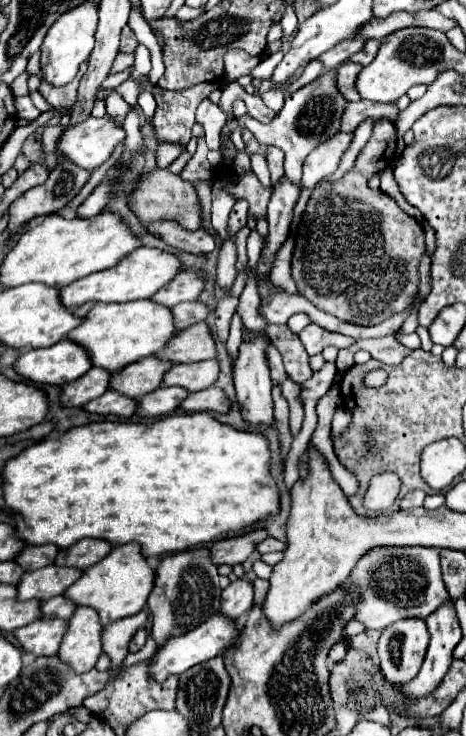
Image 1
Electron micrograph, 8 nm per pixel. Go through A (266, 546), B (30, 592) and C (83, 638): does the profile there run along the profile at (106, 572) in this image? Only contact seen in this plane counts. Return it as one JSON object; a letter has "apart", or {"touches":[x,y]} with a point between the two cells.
{"A":"apart","B":{"touches":[72,583]},"C":{"touches":[96,613]}}

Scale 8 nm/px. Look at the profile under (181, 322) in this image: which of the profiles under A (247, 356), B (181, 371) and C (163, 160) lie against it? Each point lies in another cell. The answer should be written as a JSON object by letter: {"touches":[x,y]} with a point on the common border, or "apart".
{"A":"apart","B":"apart","C":"apart"}

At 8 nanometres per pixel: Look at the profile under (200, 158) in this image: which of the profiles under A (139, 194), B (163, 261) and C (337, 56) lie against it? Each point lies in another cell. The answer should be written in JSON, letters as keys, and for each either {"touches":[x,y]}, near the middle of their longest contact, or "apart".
{"A":{"touches":[186,180]},"B":"apart","C":"apart"}

